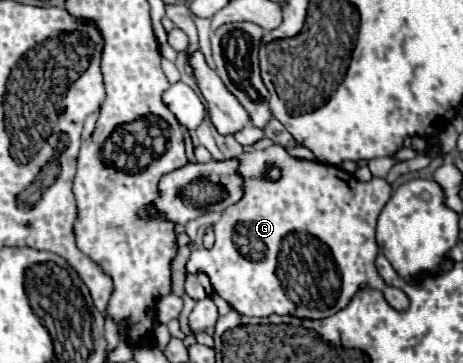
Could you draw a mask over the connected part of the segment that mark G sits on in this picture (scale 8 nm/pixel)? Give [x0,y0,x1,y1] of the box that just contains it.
[187,145,409,319]

